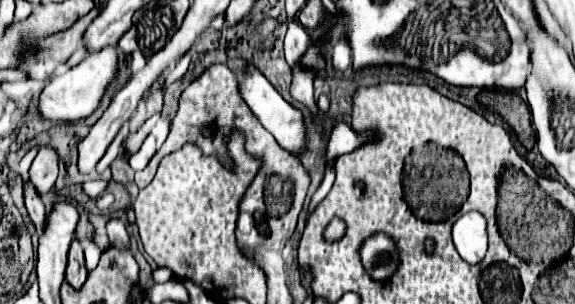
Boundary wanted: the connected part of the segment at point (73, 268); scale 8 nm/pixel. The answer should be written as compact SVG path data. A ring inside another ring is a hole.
M77 240L71 242L69 248L69 262L67 262L67 272L65 272L65 282L69 282L73 288L81 288L87 280L87 268L85 268L85 258L83 258L83 248Z

